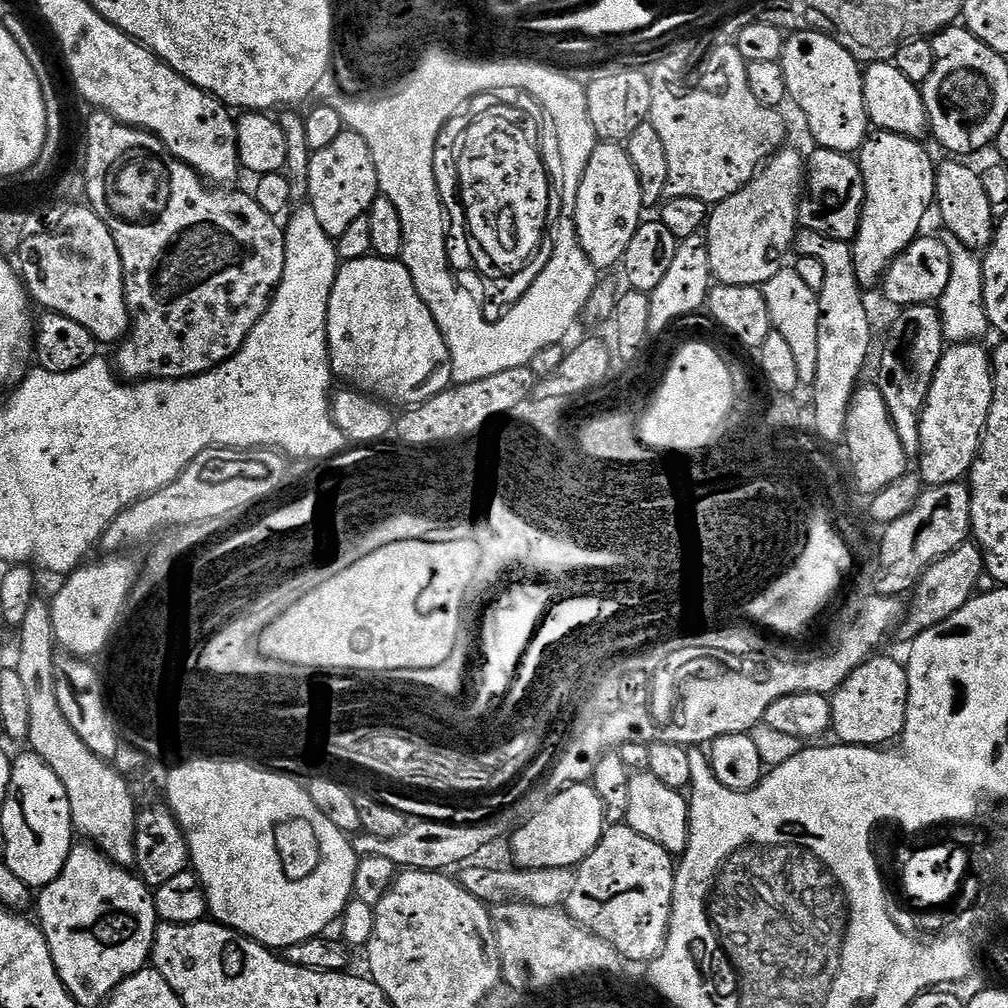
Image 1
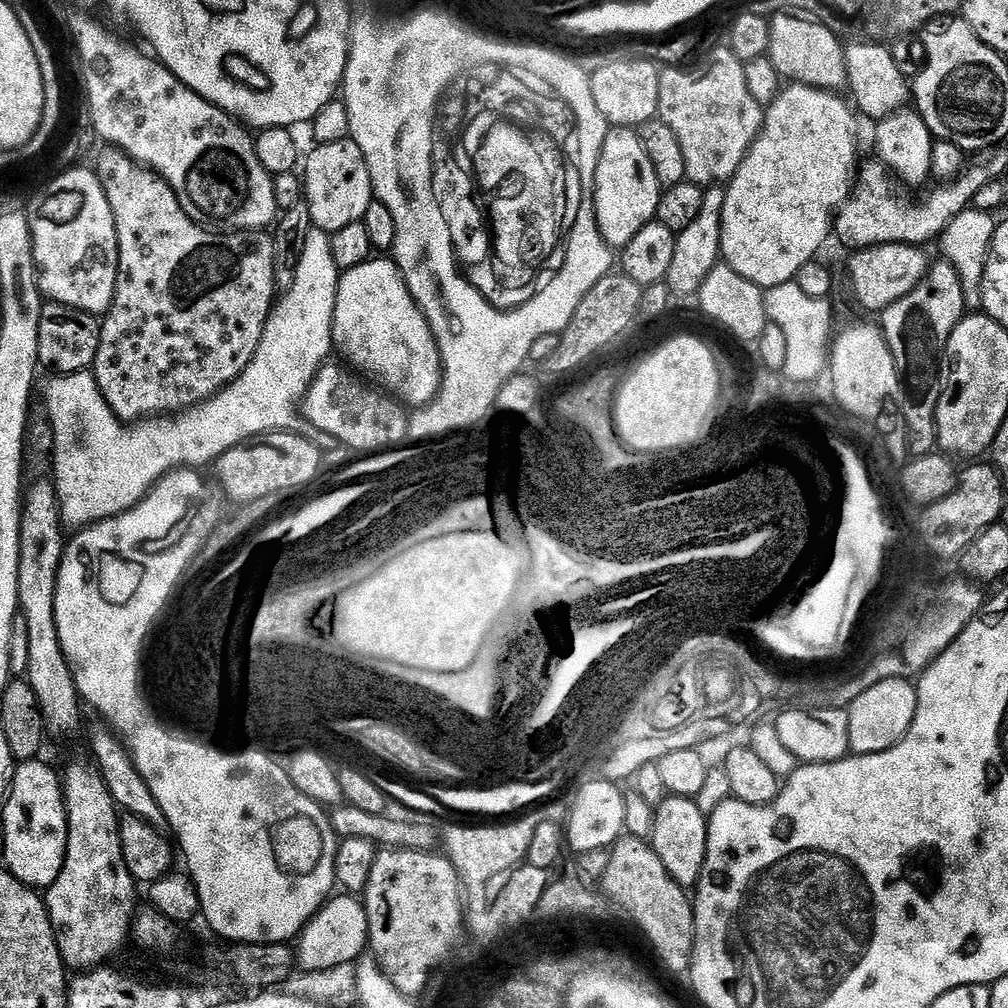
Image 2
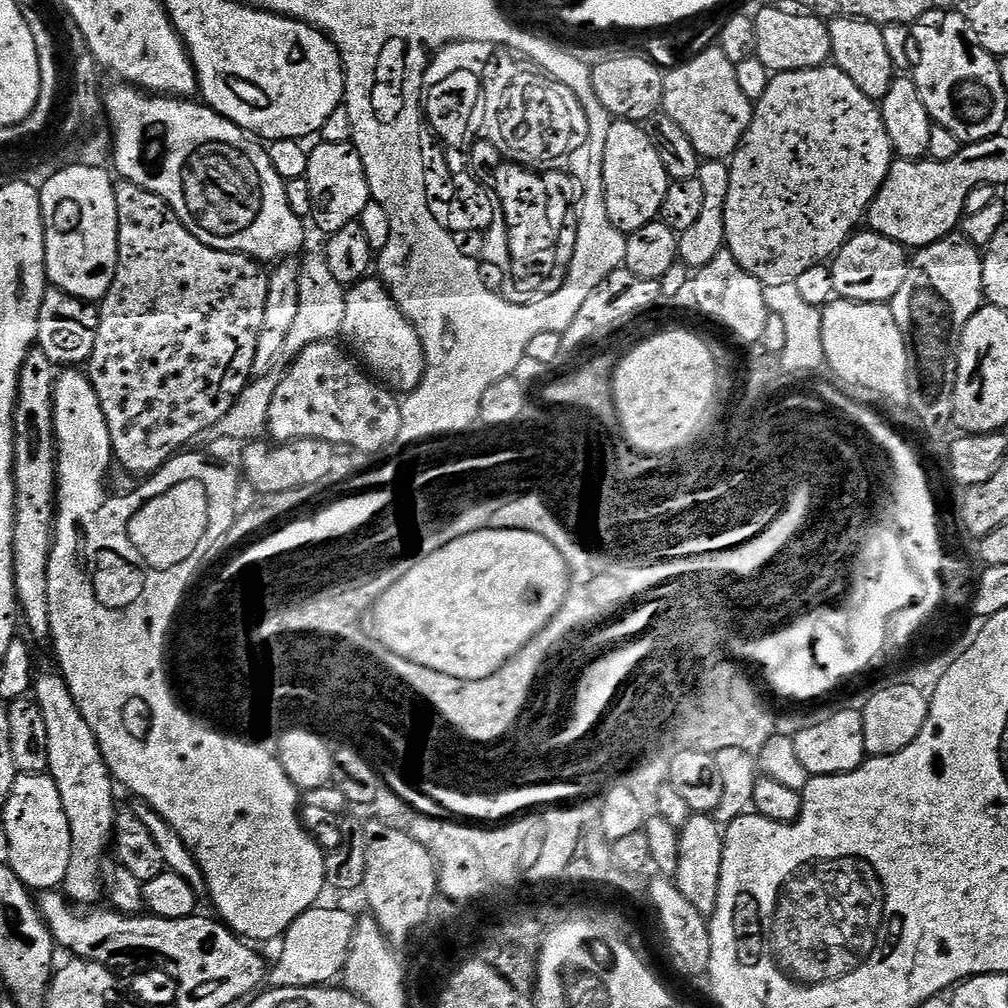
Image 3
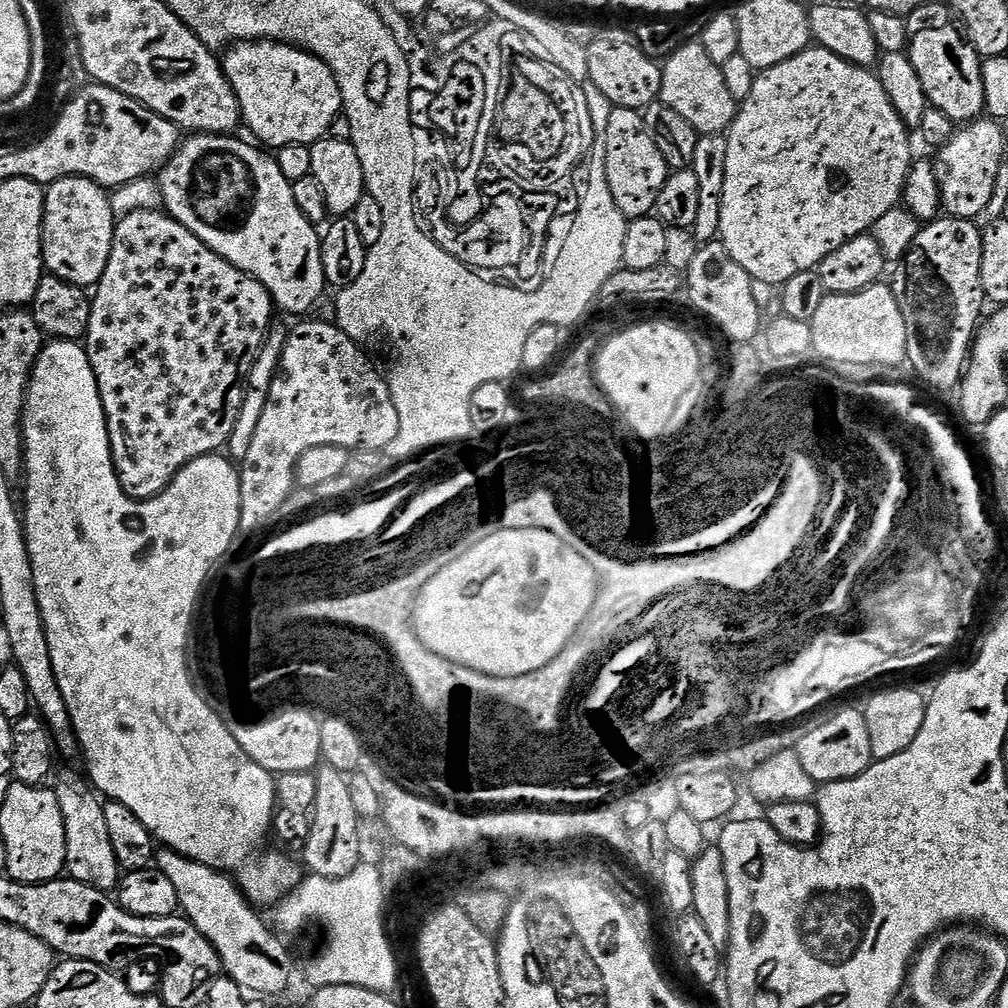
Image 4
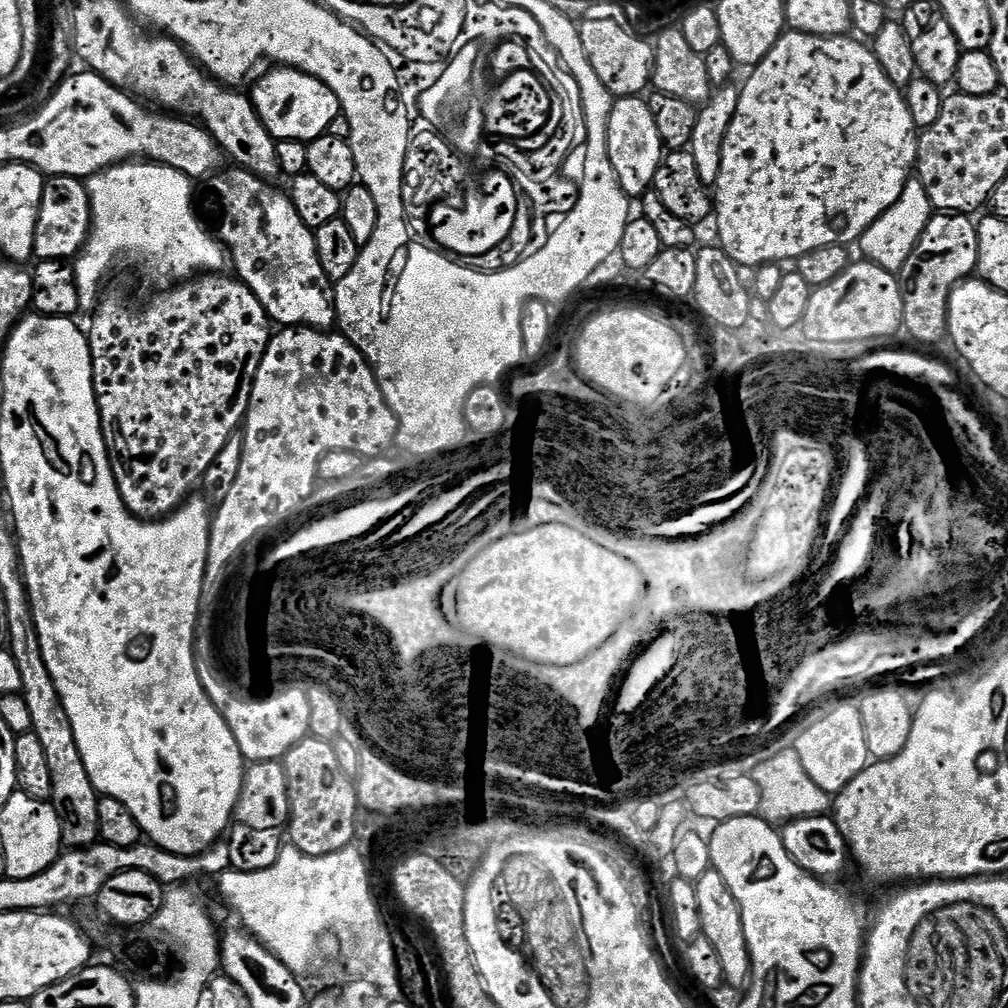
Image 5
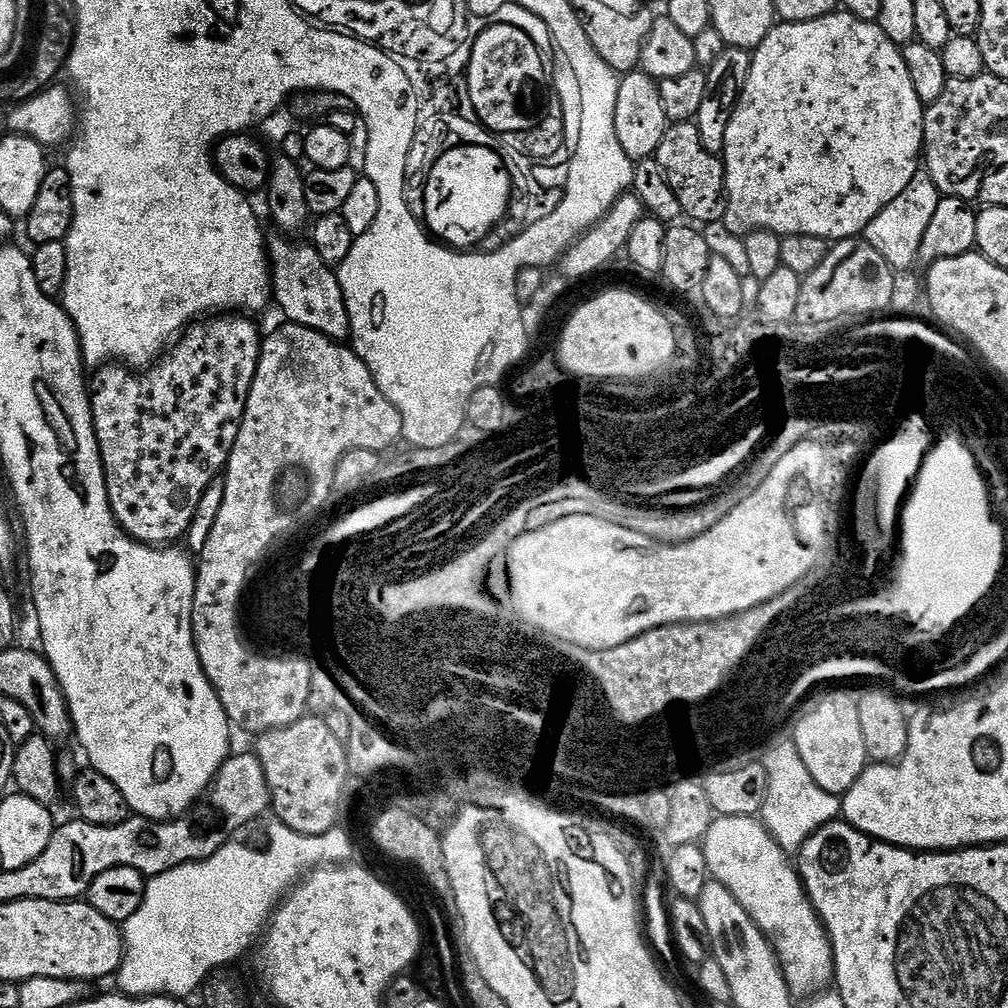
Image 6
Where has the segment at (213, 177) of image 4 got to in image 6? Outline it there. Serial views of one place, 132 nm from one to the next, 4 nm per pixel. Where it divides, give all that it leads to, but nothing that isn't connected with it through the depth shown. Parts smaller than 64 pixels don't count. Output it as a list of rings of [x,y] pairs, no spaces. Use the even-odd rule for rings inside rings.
[[[268,240],[268,259],[272,266],[272,295],[275,307],[284,311],[285,321],[301,324],[326,338],[344,342],[351,337],[348,311],[339,275],[318,258],[311,243],[291,244],[288,240]]]

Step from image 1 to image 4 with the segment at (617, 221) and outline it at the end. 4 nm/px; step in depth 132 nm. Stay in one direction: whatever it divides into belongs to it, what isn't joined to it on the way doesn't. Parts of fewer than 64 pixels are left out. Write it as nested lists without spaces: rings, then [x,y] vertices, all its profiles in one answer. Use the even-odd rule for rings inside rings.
[[[613,108],[610,122],[606,122],[606,182],[614,203],[628,220],[637,220],[655,213],[658,194],[666,186],[670,171],[666,158],[662,158],[650,130],[646,130],[643,115],[635,108]]]

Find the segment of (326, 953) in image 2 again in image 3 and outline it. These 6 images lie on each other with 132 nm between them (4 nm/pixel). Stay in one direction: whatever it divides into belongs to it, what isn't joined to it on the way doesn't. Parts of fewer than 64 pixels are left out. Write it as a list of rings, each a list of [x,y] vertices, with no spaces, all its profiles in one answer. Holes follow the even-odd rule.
[[[320,907],[308,908],[285,932],[280,956],[268,974],[268,982],[272,988],[324,986],[343,971],[355,934],[356,918],[346,910]]]

